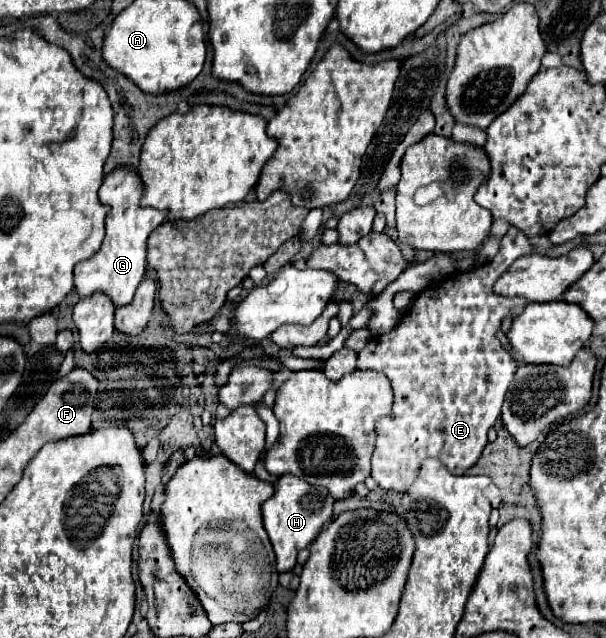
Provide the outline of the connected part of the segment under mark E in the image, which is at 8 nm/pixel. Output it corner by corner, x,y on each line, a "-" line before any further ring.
511,227
501,241
501,251
491,263
485,263
473,271
455,273
439,283
439,291
425,289
421,291
409,311
401,317
395,329
385,335
371,339
359,351
359,369
377,369
383,371
393,385
395,403
393,411
377,421
377,445
373,453
373,473
371,477
383,489
405,493
419,475
419,465
427,457
439,459
449,473
463,475
471,465
481,457
483,447
487,445
487,429
495,425
501,417
501,405
505,391
515,375
515,359
501,347
497,331
501,321
507,315
519,315
527,305
523,297
503,297
493,291
495,281
507,271
507,267
523,255
531,255
535,249
525,233

